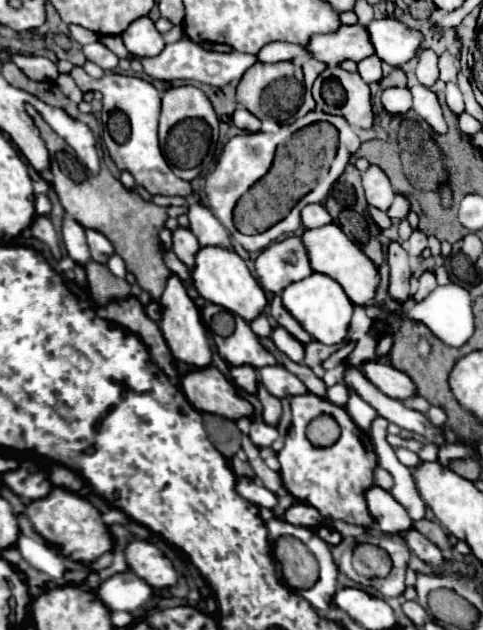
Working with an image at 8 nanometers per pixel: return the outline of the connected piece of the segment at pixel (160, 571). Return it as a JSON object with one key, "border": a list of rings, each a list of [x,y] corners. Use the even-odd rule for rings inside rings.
{"border":[[[133,539],[125,547],[125,559],[129,569],[135,575],[139,575],[143,581],[147,581],[151,587],[165,589],[177,583],[177,573],[173,569],[173,563],[149,541]]]}

